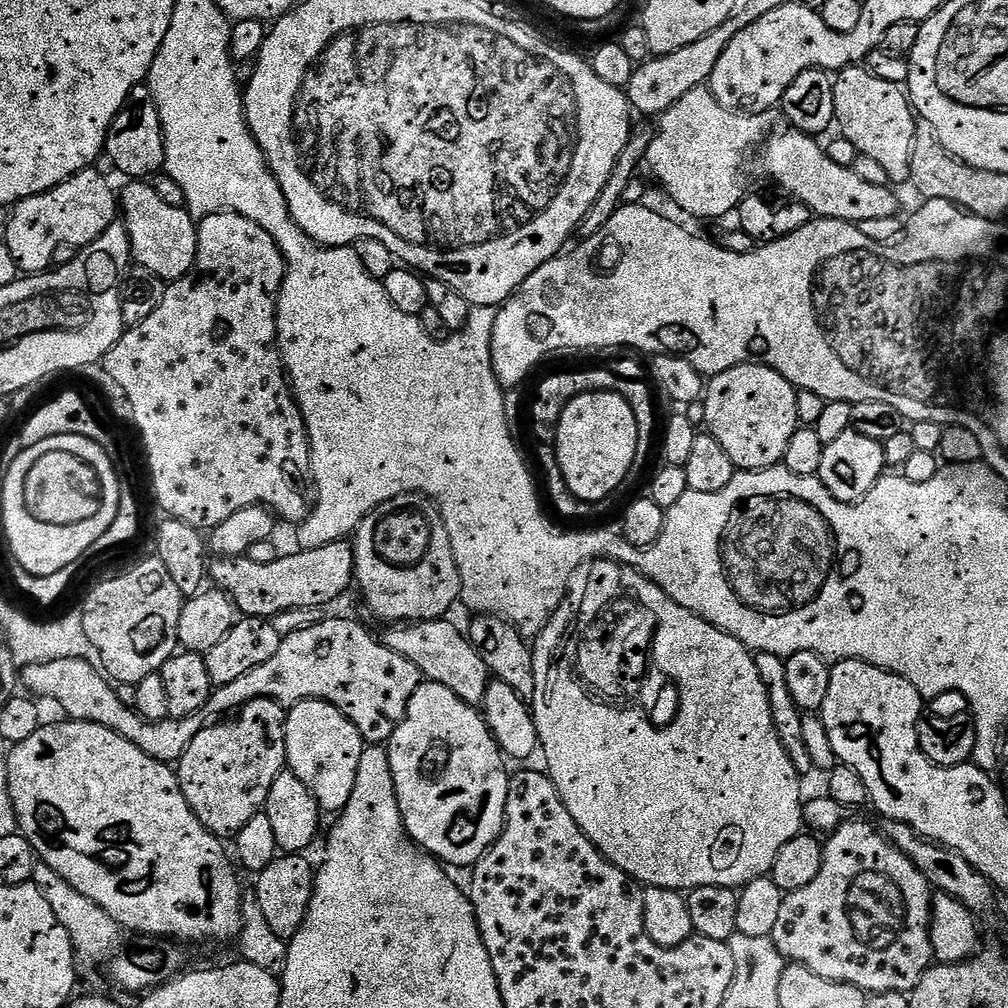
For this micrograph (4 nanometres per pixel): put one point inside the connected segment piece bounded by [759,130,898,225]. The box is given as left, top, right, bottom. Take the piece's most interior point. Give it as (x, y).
(799, 165)

